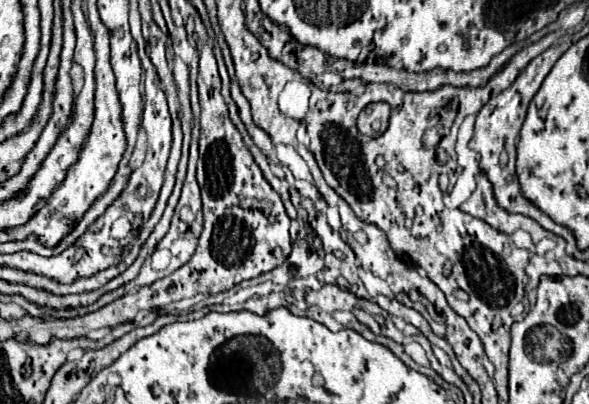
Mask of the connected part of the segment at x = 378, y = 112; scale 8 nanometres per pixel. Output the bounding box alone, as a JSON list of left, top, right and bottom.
[358,103,390,137]

